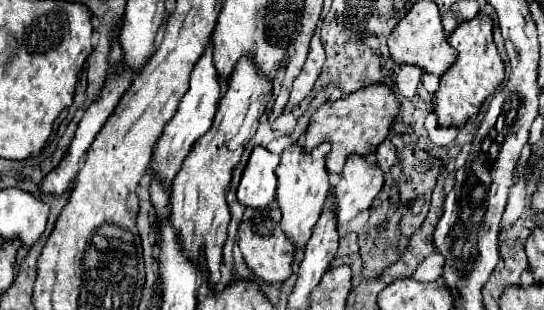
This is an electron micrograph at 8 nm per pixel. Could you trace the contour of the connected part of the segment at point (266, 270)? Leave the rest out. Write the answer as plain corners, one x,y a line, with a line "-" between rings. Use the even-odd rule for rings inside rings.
272,202
266,208
260,208
258,212
254,212
252,218
244,220
238,228
238,234
242,256
258,278
262,278
264,282
278,282
278,284
290,278
296,246
288,240
288,236
280,228
280,208
276,202

